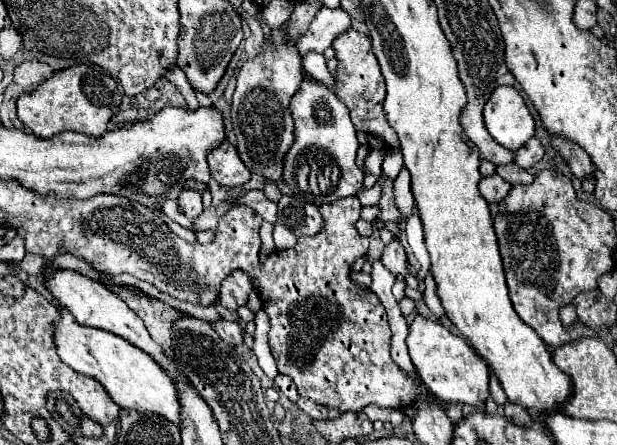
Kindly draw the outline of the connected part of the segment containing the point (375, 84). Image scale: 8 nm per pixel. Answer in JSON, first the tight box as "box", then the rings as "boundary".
{"box":[335,27,399,149],"boundary":[[[349,27],[345,33],[341,33],[335,41],[335,57],[339,61],[339,69],[335,75],[335,95],[349,107],[351,111],[351,121],[355,125],[357,131],[367,131],[373,135],[379,135],[389,147],[393,149],[399,145],[397,133],[393,131],[393,127],[389,127],[385,115],[383,115],[383,101],[385,101],[385,81],[383,75],[379,71],[379,63],[371,51],[371,41],[365,33],[359,33],[357,29]]]}

